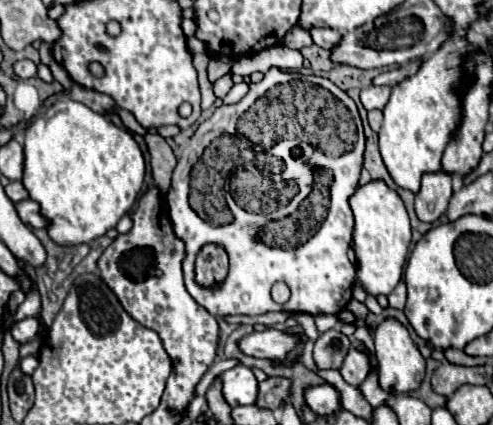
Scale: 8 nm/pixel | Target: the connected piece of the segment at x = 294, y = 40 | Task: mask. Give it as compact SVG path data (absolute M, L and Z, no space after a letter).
M293 26L293 28L285 34L283 44L289 46L289 48L295 48L295 50L301 50L303 46L309 46L309 44L313 44L313 42L311 42L311 36L309 36L309 32L307 32L305 28L301 30L301 26Z

